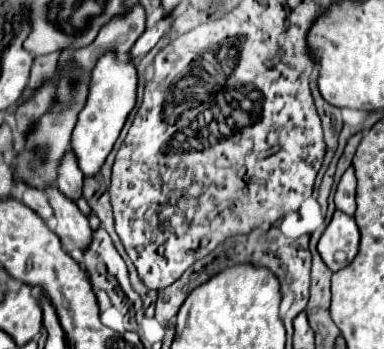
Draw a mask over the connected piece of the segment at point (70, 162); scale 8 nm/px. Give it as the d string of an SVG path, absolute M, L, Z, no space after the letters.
M67 149L67 153L59 159L59 165L57 165L57 185L73 201L81 197L83 173L81 173L81 169L77 165L77 157L75 157L73 149Z

